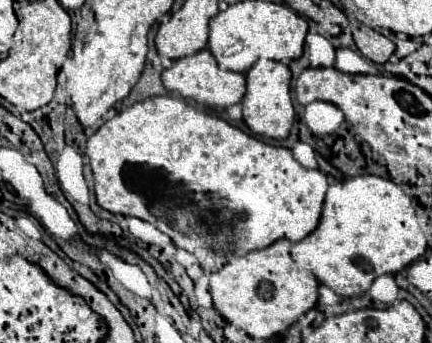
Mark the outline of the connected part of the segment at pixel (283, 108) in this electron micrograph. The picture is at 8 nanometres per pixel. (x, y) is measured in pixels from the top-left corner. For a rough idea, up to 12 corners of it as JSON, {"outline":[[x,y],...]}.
{"outline":[[279,60],[247,70],[243,120],[283,138],[293,124],[293,72]]}

